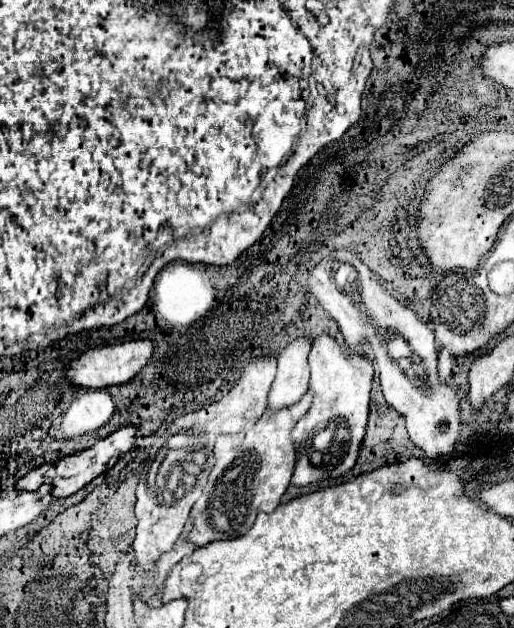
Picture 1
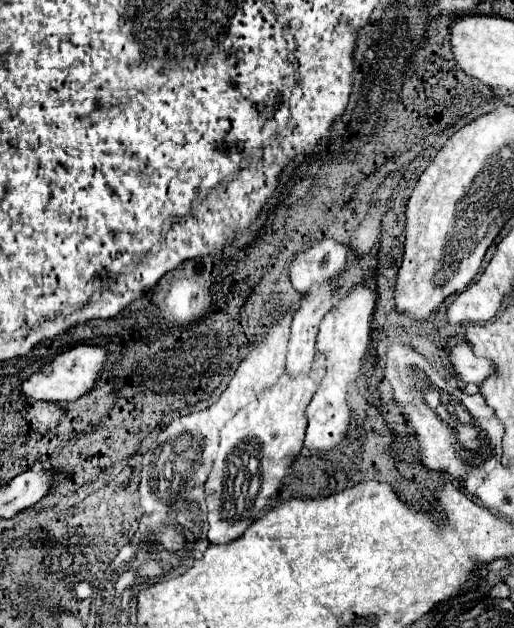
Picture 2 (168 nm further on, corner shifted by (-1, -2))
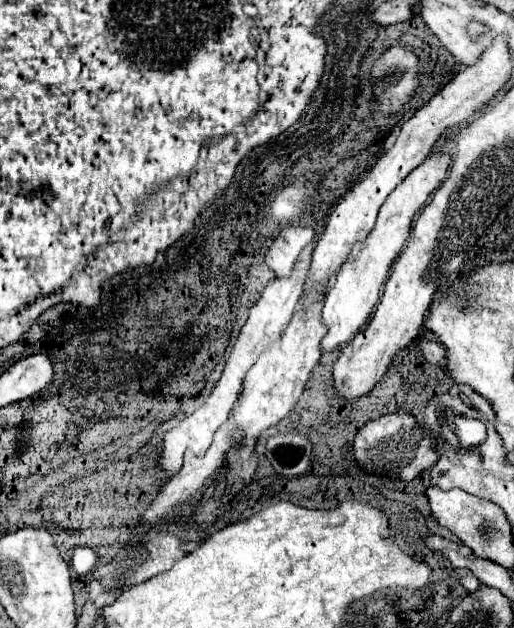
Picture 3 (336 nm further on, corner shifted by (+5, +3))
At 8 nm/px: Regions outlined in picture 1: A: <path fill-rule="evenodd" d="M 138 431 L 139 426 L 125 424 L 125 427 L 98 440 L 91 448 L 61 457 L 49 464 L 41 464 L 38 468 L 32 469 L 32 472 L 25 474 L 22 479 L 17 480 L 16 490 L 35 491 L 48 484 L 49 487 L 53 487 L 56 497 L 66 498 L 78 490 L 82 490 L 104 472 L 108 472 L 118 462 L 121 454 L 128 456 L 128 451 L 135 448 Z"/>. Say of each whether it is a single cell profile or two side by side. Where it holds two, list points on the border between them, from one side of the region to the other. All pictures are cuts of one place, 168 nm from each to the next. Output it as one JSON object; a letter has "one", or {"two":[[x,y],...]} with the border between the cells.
{"A":"one"}

